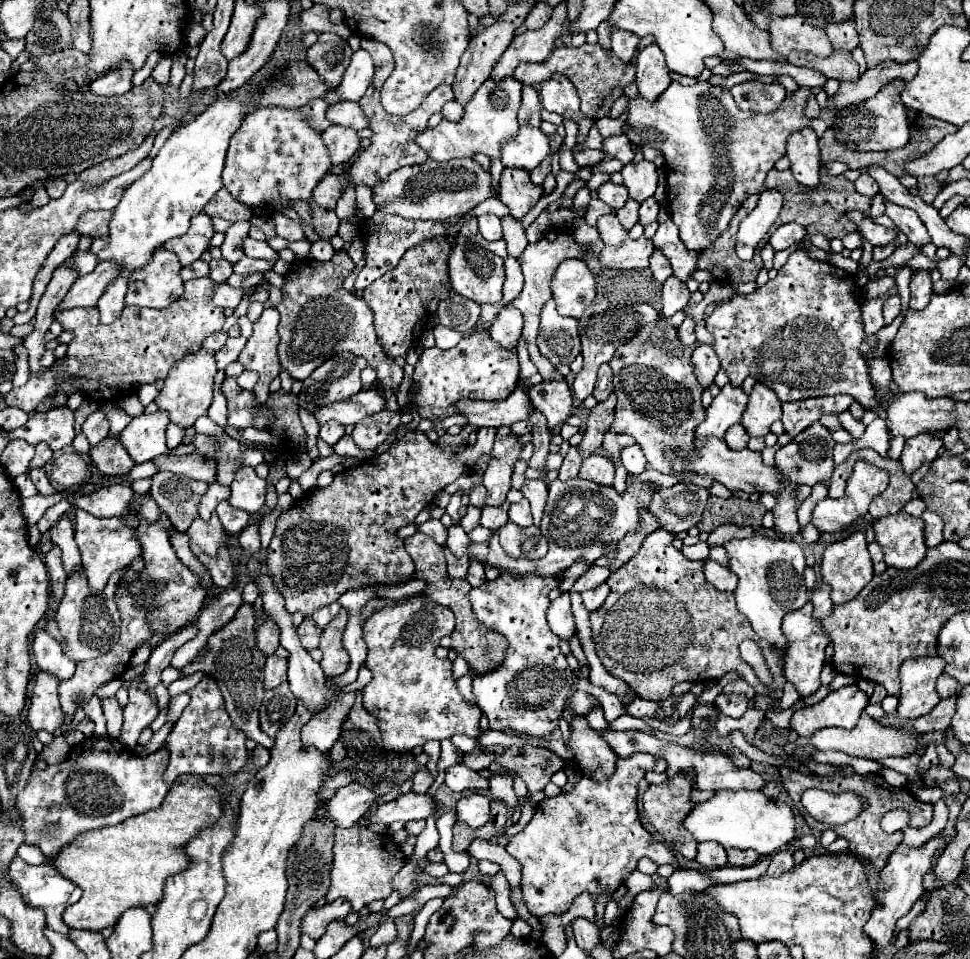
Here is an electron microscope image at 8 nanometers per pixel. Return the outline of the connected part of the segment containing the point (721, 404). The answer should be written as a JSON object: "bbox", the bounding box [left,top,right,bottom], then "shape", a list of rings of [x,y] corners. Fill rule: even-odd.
{"bbox":[696,386,748,438],"shape":[[[722,386],[720,394],[706,408],[706,420],[698,426],[696,436],[716,436],[724,438],[732,424],[738,424],[742,412],[746,410],[748,394],[740,386]]]}

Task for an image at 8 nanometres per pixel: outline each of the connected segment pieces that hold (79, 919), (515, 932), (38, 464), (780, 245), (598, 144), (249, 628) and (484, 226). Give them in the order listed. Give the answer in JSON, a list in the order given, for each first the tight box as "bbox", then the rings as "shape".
[{"bbox":[50,776,222,930],"shape":[[[180,776],[168,790],[160,808],[132,816],[116,826],[106,826],[100,830],[78,834],[72,840],[72,844],[64,846],[56,854],[56,858],[50,860],[62,876],[72,880],[82,890],[82,898],[64,910],[66,925],[79,930],[104,930],[108,926],[114,926],[122,916],[122,912],[128,908],[134,906],[146,908],[148,904],[158,904],[158,900],[164,894],[166,878],[182,872],[190,862],[184,854],[184,844],[190,838],[194,838],[200,830],[214,826],[220,816],[222,816],[220,792],[208,786],[200,776]]]},{"bbox":[511,919,531,938],"shape":[[[516,919],[513,921],[511,934],[517,938],[527,938],[531,935],[531,927],[523,920]]]},{"bbox":[30,442,52,468],"shape":[[[40,442],[40,444],[36,444],[36,454],[32,458],[30,468],[42,468],[50,458],[52,458],[52,450],[48,448],[46,442]]]},{"bbox":[770,224,806,250],"shape":[[[782,224],[770,236],[770,244],[774,250],[786,250],[800,244],[804,238],[806,238],[806,230],[800,224]]]},{"bbox":[574,126,604,152],"shape":[[[592,126],[592,130],[590,130],[590,134],[588,134],[588,140],[584,142],[584,144],[576,144],[576,148],[574,148],[574,152],[576,150],[584,150],[584,149],[599,149],[602,150],[604,138],[598,132],[598,128],[596,126]]]},{"bbox":[182,604,274,750],"shape":[[[242,604],[238,608],[236,616],[224,628],[220,628],[216,632],[216,636],[208,638],[206,654],[200,660],[182,668],[182,676],[194,674],[198,670],[208,672],[218,682],[218,688],[220,688],[224,702],[226,702],[226,712],[230,714],[234,726],[244,730],[248,738],[256,740],[266,750],[272,750],[274,740],[260,730],[260,722],[258,722],[258,708],[264,700],[264,676],[262,676],[264,660],[266,660],[266,656],[260,654],[260,650],[256,650],[254,610],[250,604]]]},{"bbox":[478,214,502,240],"shape":[[[484,214],[478,218],[480,222],[480,234],[486,240],[500,240],[502,238],[502,222],[494,214]]]}]

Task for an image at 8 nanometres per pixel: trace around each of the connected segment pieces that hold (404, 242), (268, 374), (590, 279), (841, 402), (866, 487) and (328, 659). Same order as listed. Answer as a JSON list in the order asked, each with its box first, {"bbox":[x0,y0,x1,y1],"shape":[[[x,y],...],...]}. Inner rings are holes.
[{"bbox":[354,210,448,290],"shape":[[[376,210],[374,218],[366,220],[364,227],[360,228],[360,233],[366,235],[366,266],[358,272],[358,278],[354,284],[356,290],[364,290],[368,284],[372,284],[380,276],[384,276],[388,270],[392,270],[408,248],[412,248],[424,240],[430,240],[434,236],[448,234],[448,228],[442,222],[412,222],[412,220],[406,220],[400,216],[384,214],[382,210]]]},{"bbox":[238,308,280,404],"shape":[[[276,308],[264,310],[260,320],[254,324],[254,334],[248,338],[238,358],[244,370],[252,370],[258,374],[258,384],[254,386],[252,394],[260,404],[268,400],[268,394],[270,394],[268,386],[280,374],[280,362],[276,354],[278,320],[280,320],[280,314]]]},{"bbox":[550,260,596,318],"shape":[[[564,260],[552,278],[550,290],[558,314],[570,318],[580,318],[596,296],[594,276],[584,260]]]},{"bbox":[782,394,854,438],"shape":[[[846,394],[782,402],[784,430],[792,438],[796,438],[796,434],[800,434],[804,428],[818,422],[822,414],[840,414],[840,412],[848,410],[852,402],[854,402],[854,398],[848,398]]]},{"bbox":[812,460,888,534],"shape":[[[858,460],[854,464],[854,470],[848,478],[848,486],[846,486],[846,492],[842,498],[838,500],[832,500],[832,498],[824,498],[816,504],[816,508],[812,510],[812,524],[822,532],[822,534],[832,534],[832,532],[838,532],[846,526],[850,526],[856,518],[864,516],[868,512],[868,506],[872,502],[874,496],[878,496],[880,492],[884,492],[888,488],[888,472],[886,470],[880,470],[868,462],[862,462]]]},{"bbox":[320,610,350,678],"shape":[[[340,610],[338,616],[324,628],[320,638],[320,650],[322,650],[320,666],[328,678],[340,676],[348,669],[350,658],[342,645],[342,632],[346,622],[348,622],[348,614]]]}]

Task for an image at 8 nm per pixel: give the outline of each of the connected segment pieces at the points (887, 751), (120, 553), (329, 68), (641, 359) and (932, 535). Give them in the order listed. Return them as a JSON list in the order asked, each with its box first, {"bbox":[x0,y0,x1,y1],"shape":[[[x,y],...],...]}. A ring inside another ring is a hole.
[{"bbox":[784,712,944,760],"shape":[[[866,712],[860,714],[858,724],[852,730],[846,728],[822,728],[818,730],[814,736],[810,738],[798,738],[794,744],[786,744],[784,750],[788,754],[792,754],[796,750],[796,746],[806,746],[806,744],[814,744],[816,750],[840,750],[846,752],[850,756],[860,756],[860,758],[872,758],[872,760],[880,760],[886,756],[902,756],[908,758],[912,754],[918,754],[922,750],[926,750],[930,744],[944,744],[944,734],[942,732],[932,732],[932,734],[924,734],[924,736],[916,736],[916,734],[908,734],[908,732],[900,732],[892,726],[882,726],[880,722],[876,722],[874,718],[870,718]]]},{"bbox":[76,508,142,590],"shape":[[[76,508],[76,544],[82,552],[84,574],[88,578],[88,586],[92,590],[104,590],[108,576],[114,570],[128,566],[142,552],[136,536],[134,536],[134,530],[124,526],[120,522],[120,518],[94,518],[92,514],[88,514],[80,508]]]},{"bbox":[306,32,352,88],"shape":[[[332,32],[318,36],[318,42],[306,50],[306,62],[324,78],[328,88],[336,88],[352,58],[348,42]]]},{"bbox":[610,318,704,474],"shape":[[[658,318],[642,326],[610,360],[614,394],[618,398],[610,428],[618,434],[630,434],[644,450],[650,468],[664,474],[674,472],[662,450],[674,448],[686,456],[694,444],[694,430],[704,420],[704,406],[700,400],[704,388],[692,370],[692,350],[698,342],[688,348],[680,346],[676,330],[678,328]]]},{"bbox":[922,510,944,548],"shape":[[[926,510],[926,512],[922,514],[922,518],[924,518],[924,522],[926,522],[926,528],[924,528],[924,532],[926,532],[926,546],[928,546],[928,548],[934,548],[934,546],[942,544],[942,542],[944,542],[944,536],[942,536],[944,524],[942,524],[942,520],[938,518],[938,514]]]}]

